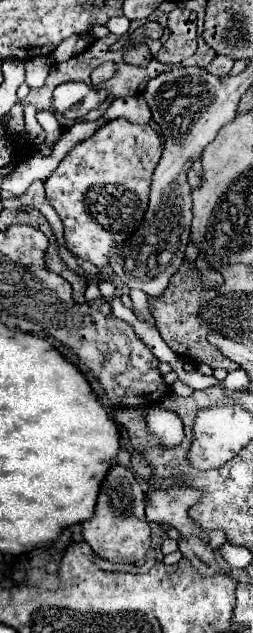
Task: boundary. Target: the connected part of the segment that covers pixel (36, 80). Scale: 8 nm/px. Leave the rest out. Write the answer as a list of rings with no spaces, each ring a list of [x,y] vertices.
[[[48,56],[35,57],[29,59],[25,63],[25,82],[34,89],[34,87],[42,87],[48,76],[51,59]]]

